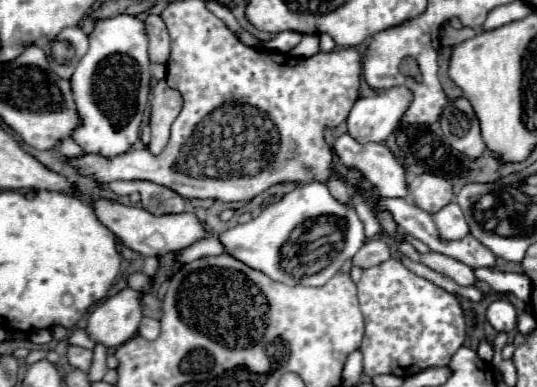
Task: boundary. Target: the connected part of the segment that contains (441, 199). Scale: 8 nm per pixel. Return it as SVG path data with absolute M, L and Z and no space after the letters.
M418 175L410 181L410 195L414 203L426 213L436 213L454 201L452 185L436 175Z

